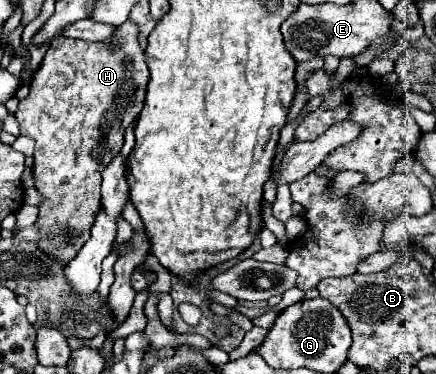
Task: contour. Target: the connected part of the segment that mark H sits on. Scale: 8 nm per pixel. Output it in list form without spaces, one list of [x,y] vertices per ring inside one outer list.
[[[126,21],[116,29],[116,41],[120,47],[108,49],[104,43],[88,43],[80,39],[54,37],[48,45],[48,51],[42,59],[42,65],[30,81],[30,95],[20,101],[16,119],[20,123],[20,135],[28,135],[36,141],[34,147],[34,179],[36,189],[42,193],[44,201],[40,205],[40,217],[36,225],[40,227],[42,239],[40,249],[48,255],[70,261],[78,249],[90,237],[90,227],[94,215],[100,209],[100,183],[102,169],[112,161],[112,157],[122,149],[126,127],[138,119],[146,85],[148,85],[148,65],[144,51],[138,45],[138,27],[132,21]]]

